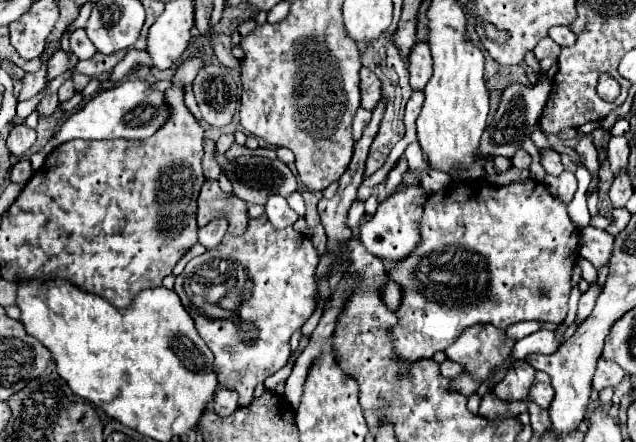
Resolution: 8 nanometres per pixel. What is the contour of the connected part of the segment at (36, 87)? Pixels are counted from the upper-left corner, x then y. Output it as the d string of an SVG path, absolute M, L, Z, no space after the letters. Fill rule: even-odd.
M42 54L40 58L44 60L44 66L42 66L38 72L24 74L24 78L22 78L20 100L26 100L26 98L30 98L30 94L38 94L38 92L44 88L44 84L46 84L46 72L44 72L44 68L46 68L46 60L48 60L48 56L46 56L46 54Z

